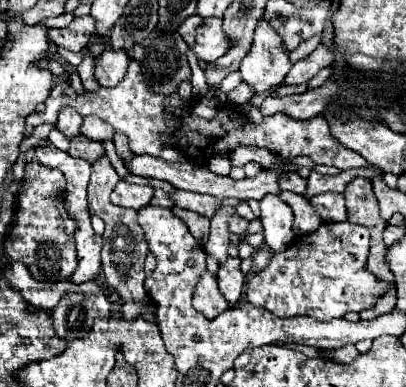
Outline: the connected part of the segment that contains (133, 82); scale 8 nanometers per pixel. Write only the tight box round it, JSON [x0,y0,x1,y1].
[25,60,367,170]

